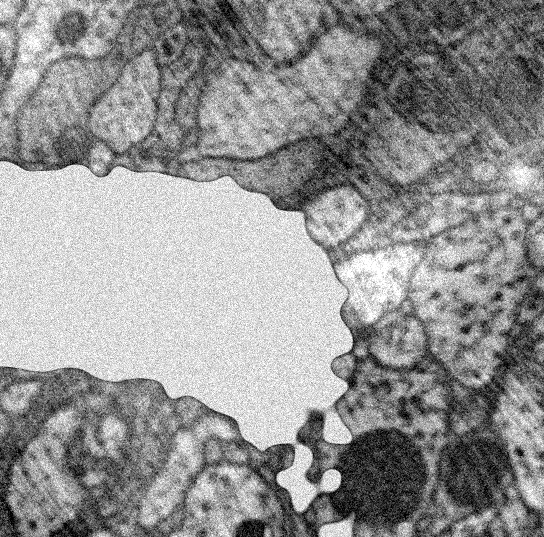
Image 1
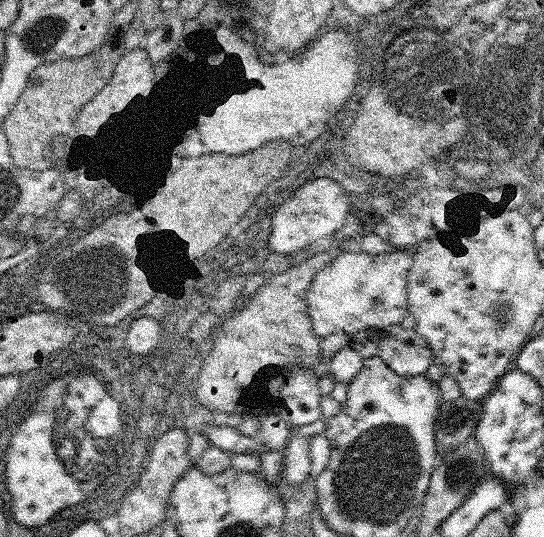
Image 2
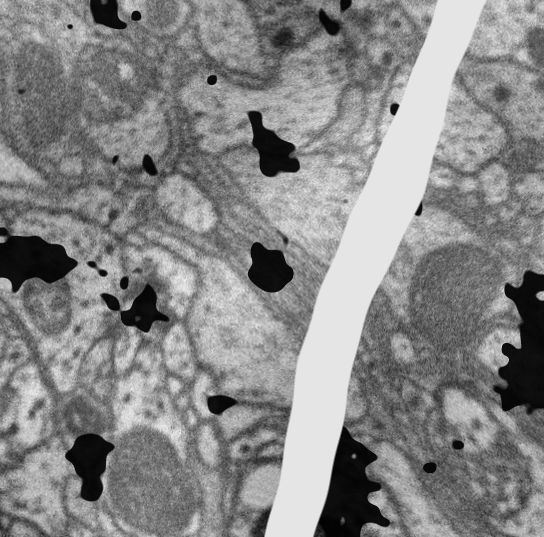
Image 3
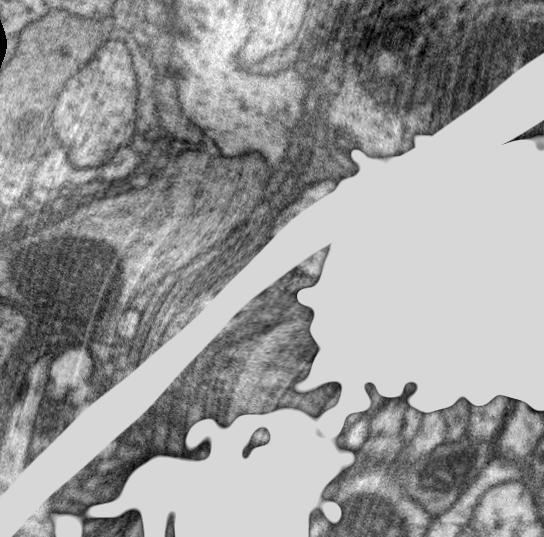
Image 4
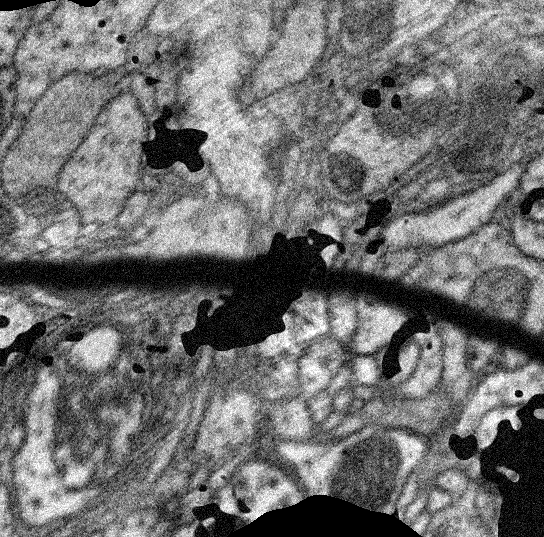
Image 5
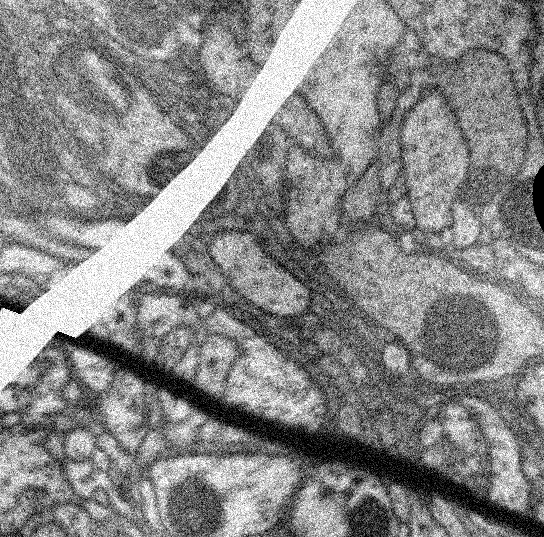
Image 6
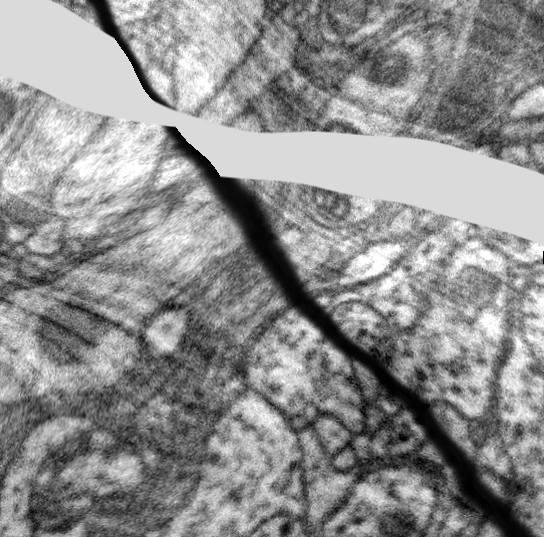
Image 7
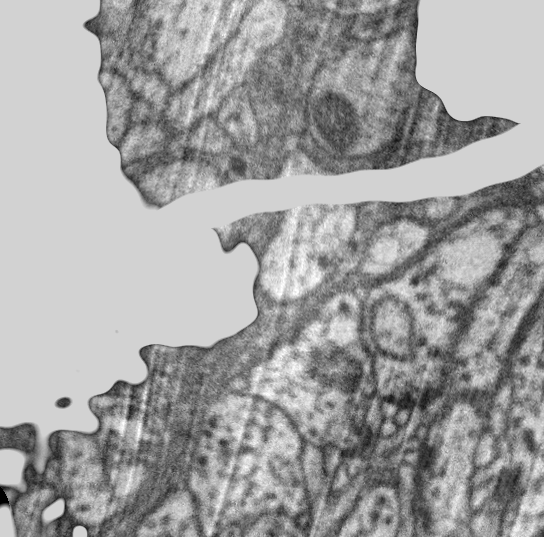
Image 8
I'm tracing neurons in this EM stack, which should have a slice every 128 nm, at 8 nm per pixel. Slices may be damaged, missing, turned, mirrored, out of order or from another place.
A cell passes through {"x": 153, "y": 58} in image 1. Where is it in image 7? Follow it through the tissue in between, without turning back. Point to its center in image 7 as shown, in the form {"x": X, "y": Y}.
{"x": 109, "y": 167}

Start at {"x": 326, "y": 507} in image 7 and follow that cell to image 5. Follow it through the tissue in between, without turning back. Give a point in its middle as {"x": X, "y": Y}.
{"x": 291, "y": 419}

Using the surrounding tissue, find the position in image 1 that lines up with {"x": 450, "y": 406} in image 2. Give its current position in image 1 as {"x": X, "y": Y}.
{"x": 450, "y": 404}

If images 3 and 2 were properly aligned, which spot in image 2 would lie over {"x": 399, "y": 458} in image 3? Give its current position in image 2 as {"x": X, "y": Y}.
{"x": 166, "y": 451}

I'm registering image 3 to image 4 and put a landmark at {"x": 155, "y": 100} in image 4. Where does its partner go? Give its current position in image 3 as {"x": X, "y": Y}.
{"x": 367, "y": 115}

